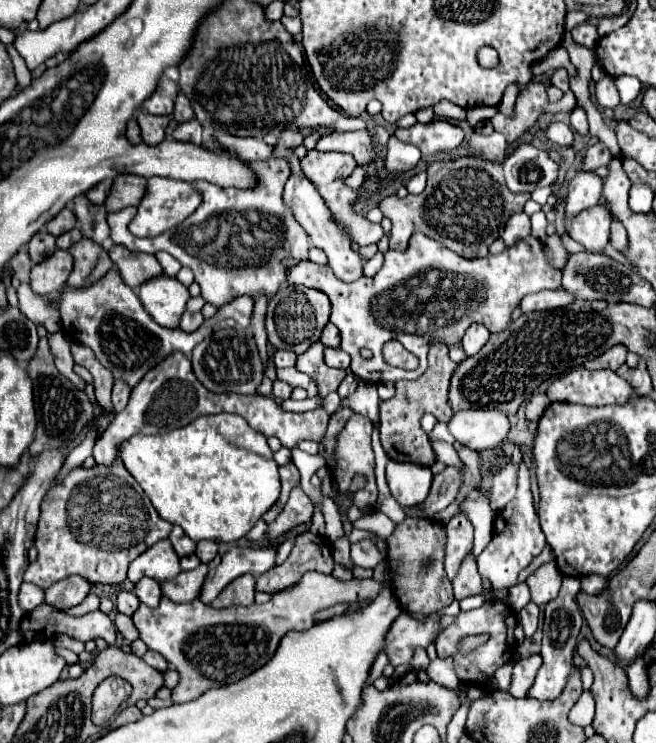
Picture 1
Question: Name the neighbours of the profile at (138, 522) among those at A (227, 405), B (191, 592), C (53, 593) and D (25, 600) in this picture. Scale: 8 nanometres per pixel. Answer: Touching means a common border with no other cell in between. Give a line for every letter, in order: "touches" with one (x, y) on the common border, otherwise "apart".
A: touches (107, 466)
B: apart
C: touches (70, 576)
D: touches (34, 584)

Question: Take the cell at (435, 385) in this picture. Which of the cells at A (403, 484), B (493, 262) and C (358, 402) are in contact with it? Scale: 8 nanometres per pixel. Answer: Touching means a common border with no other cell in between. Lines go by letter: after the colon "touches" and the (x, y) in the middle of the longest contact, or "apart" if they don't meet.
A: touches (409, 462)
B: touches (426, 361)
C: touches (378, 412)

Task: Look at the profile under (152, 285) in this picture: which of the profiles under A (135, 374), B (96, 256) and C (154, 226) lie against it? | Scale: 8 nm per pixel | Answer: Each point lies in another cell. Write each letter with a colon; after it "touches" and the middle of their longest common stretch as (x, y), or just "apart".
A: touches (151, 315)
B: apart
C: apart

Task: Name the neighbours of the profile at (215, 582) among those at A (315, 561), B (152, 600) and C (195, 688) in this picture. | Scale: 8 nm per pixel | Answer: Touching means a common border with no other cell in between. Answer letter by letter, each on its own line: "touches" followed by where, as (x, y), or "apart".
A: touches (265, 571)
B: apart
C: touches (203, 601)

